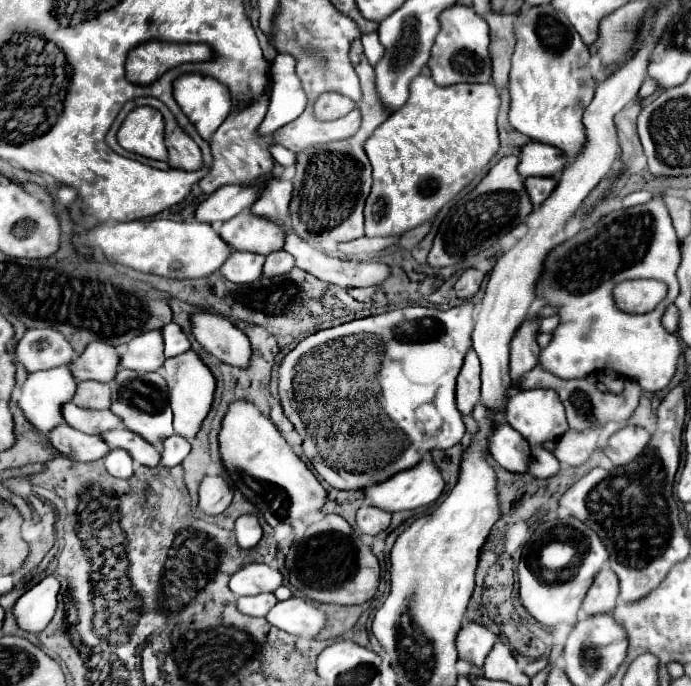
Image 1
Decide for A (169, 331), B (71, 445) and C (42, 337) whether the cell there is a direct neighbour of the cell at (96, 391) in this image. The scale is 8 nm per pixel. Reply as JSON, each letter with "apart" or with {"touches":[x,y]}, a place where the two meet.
{"A":"apart","B":"apart","C":"apart"}

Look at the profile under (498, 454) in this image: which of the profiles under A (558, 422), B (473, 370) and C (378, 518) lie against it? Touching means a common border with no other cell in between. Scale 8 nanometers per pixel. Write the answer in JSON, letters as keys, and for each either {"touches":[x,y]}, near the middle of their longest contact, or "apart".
{"A":{"touches":[518,432]},"B":"apart","C":"apart"}

